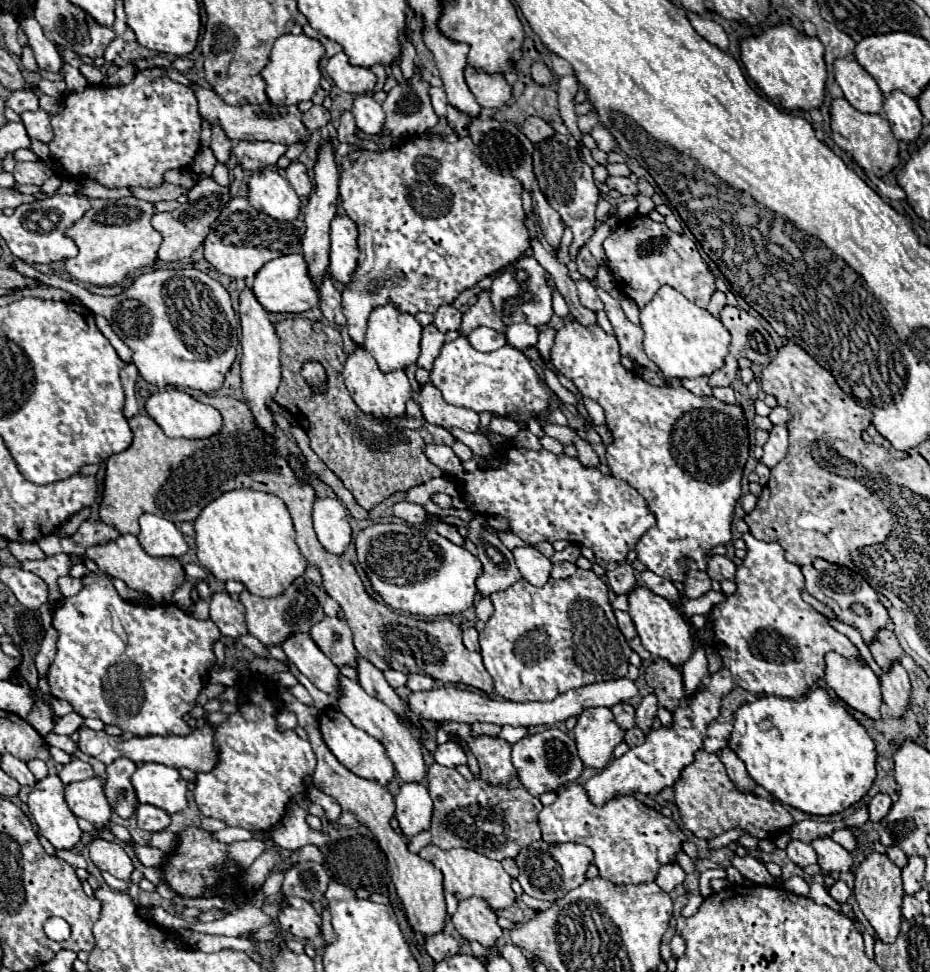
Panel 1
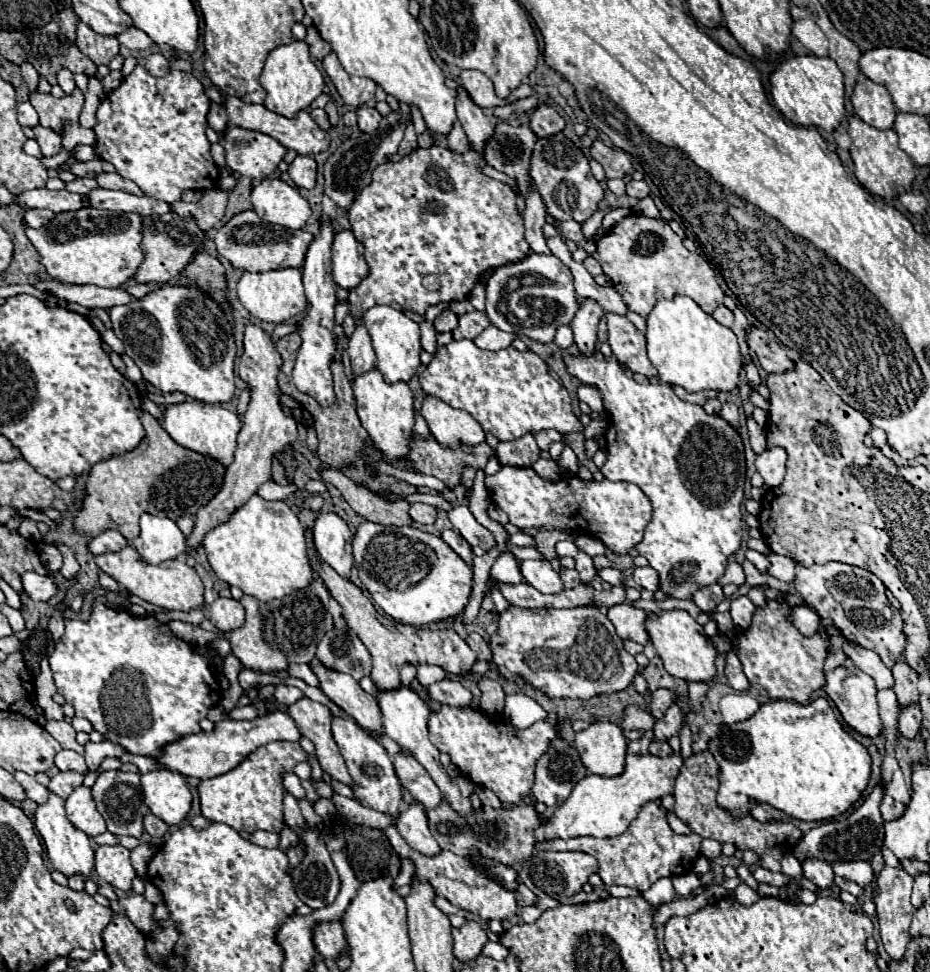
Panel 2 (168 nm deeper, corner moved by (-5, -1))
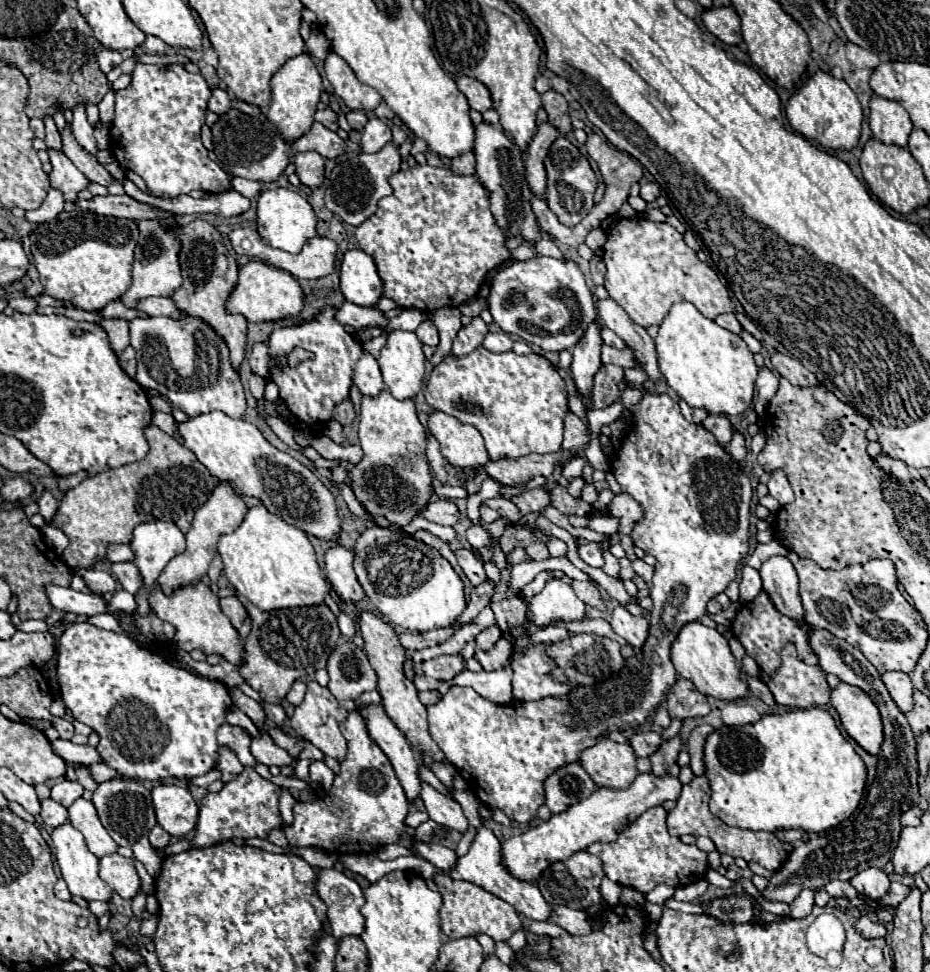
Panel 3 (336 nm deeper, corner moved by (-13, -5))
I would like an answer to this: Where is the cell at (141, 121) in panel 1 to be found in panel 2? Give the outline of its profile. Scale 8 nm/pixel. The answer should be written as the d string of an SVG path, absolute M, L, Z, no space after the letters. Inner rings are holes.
M137 63L133 73L123 79L121 87L111 91L97 109L97 125L93 127L97 133L95 153L113 163L121 177L137 183L145 195L161 201L181 201L181 193L187 189L215 189L219 185L219 167L211 159L209 141L205 137L209 105L211 101L205 95L205 87L191 73L171 69L167 77L151 77L147 69Z

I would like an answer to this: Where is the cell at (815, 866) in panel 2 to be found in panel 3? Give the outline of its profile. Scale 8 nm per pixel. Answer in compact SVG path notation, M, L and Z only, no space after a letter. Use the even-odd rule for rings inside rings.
M829 881L829 885L823 887L831 897L847 897L853 899L857 897L857 891L853 889L853 885L849 881Z

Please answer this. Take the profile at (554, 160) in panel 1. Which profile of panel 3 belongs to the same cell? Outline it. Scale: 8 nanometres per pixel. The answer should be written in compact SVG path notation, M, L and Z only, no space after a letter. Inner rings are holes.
M557 137L545 157L545 171L547 171L547 195L545 201L549 209L557 215L557 219L573 227L577 225L593 207L593 195L599 185L597 175L593 173L587 157L581 155L581 151L565 137Z

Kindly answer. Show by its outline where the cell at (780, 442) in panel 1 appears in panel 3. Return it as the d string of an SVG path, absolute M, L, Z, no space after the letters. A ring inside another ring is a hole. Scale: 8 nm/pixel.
M775 469L771 473L771 479L767 483L769 487L769 493L781 503L781 505L787 505L793 501L793 491L791 491L791 485L789 485L789 479L785 477L785 471L783 469Z

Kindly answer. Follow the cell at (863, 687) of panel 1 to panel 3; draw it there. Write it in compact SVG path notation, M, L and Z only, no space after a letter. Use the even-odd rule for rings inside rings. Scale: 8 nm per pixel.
M839 683L831 693L831 705L837 709L845 731L869 753L881 749L881 713L867 693L853 685Z

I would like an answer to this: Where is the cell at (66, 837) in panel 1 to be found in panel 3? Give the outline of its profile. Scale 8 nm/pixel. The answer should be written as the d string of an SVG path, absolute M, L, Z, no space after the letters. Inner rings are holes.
M65 821L65 825L53 829L51 839L69 891L87 901L109 901L111 889L97 875L99 859L89 851L83 835L71 825L71 821Z

